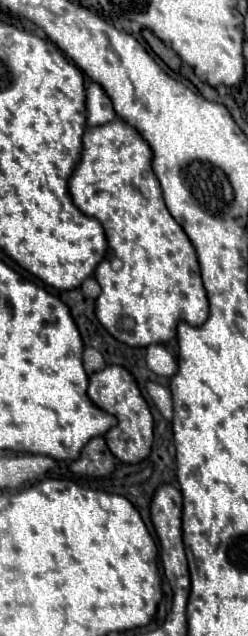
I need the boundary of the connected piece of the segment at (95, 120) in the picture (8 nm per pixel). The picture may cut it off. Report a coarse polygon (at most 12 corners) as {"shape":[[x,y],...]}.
{"shape":[[98,82],[86,90],[88,126],[116,118],[112,102]]}

